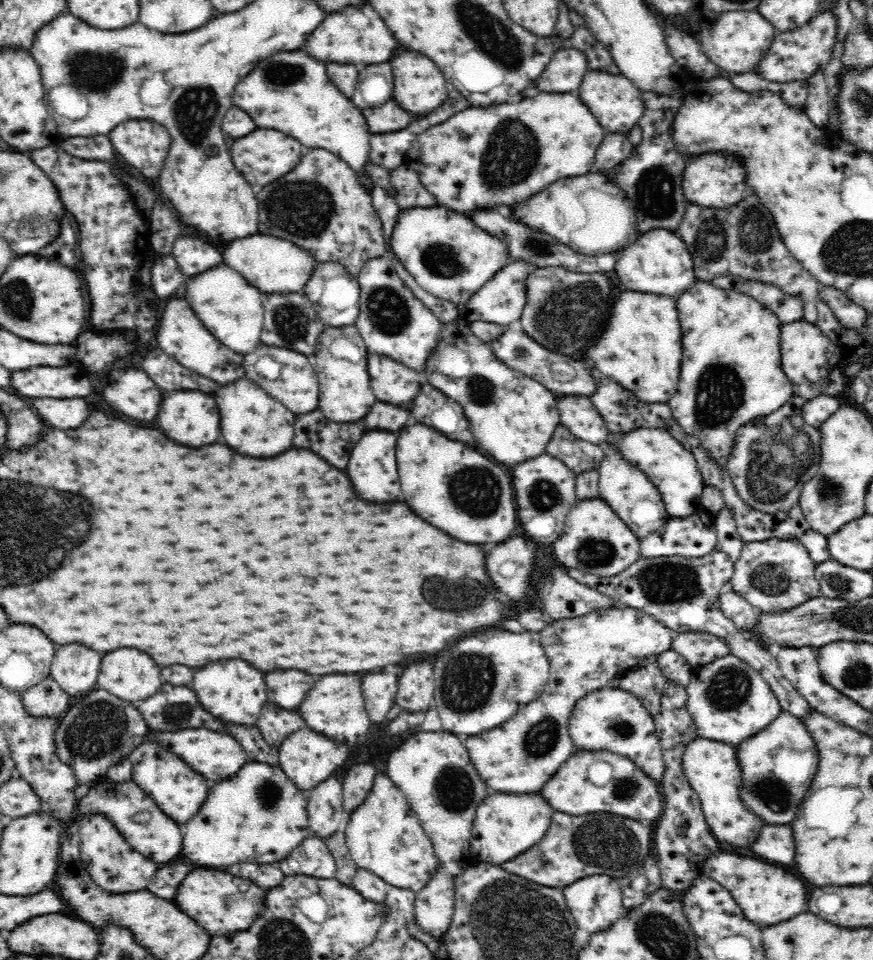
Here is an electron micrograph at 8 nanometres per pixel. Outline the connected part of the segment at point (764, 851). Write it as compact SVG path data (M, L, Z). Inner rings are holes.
M790 824L764 825L758 838L749 848L745 849L748 855L760 856L770 862L790 864L794 860L794 833Z

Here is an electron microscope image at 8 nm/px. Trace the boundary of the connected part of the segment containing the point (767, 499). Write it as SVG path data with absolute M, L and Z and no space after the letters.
M794 394L772 414L753 418L749 424L736 430L736 442L725 468L740 498L760 512L788 512L799 506L802 484L818 472L821 431L804 421L802 407L805 402Z

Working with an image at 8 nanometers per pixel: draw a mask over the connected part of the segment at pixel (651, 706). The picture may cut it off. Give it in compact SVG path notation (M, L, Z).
M654 654L640 660L638 666L626 670L607 684L608 687L620 688L636 695L651 715L660 712L662 691L668 680L660 671L656 658Z

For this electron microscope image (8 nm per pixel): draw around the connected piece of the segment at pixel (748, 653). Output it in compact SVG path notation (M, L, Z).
M726 504L717 512L712 522L717 543L714 549L705 556L686 558L682 556L662 556L658 558L640 557L635 564L626 570L609 577L600 577L585 573L577 568L564 568L574 580L588 585L614 600L623 602L626 607L632 607L654 617L664 623L669 629L687 632L709 632L723 640L731 650L731 654L741 658L746 664L759 671L769 687L779 700L782 711L803 720L812 710L810 703L792 686L792 683L782 674L776 657L768 653L764 646L750 639L744 630L739 629L732 620L724 615L718 606L720 592L729 586L734 564L740 558L744 542L737 531L734 513Z

